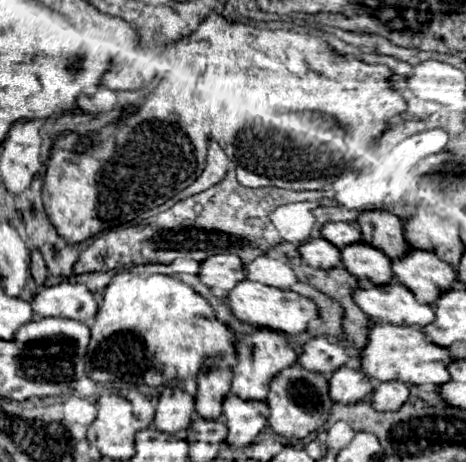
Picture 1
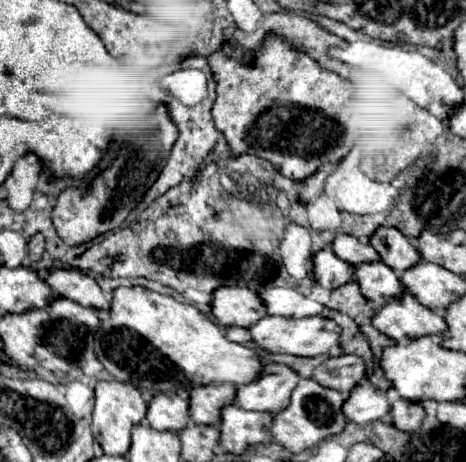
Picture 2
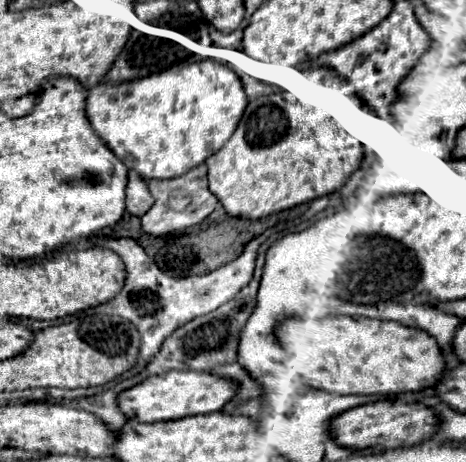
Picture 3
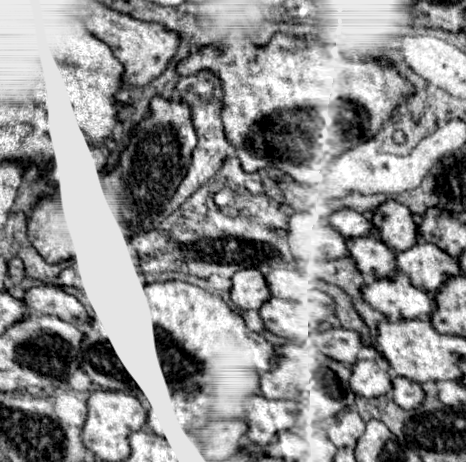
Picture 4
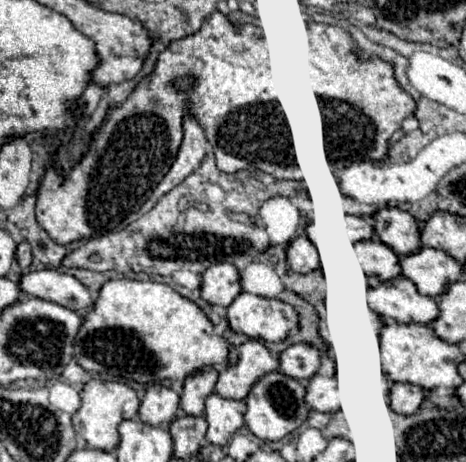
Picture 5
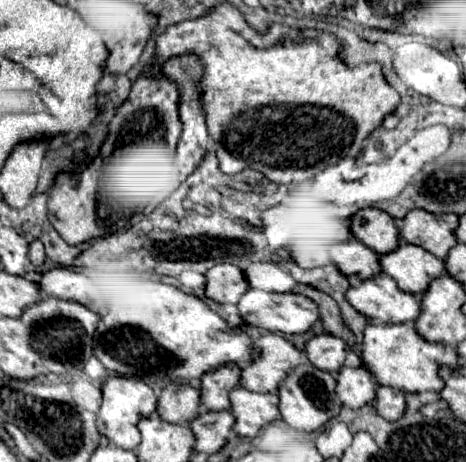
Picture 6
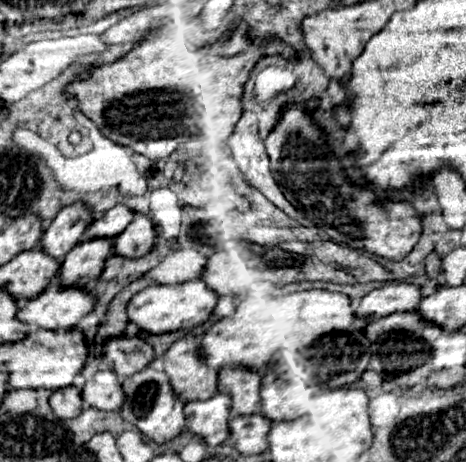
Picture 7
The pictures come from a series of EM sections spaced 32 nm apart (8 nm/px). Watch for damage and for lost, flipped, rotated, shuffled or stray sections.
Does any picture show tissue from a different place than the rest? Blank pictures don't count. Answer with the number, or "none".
3

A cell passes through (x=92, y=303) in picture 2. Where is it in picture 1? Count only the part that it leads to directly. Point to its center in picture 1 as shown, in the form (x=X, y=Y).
(x=70, y=301)

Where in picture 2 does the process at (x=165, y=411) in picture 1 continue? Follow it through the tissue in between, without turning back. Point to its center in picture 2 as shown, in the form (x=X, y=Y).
(x=168, y=411)

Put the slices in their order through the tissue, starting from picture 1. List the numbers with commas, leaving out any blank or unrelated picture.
1, 5, 6, 4, 7, 2

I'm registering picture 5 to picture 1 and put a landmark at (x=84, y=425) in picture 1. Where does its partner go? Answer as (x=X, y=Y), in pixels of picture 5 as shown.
(x=68, y=411)

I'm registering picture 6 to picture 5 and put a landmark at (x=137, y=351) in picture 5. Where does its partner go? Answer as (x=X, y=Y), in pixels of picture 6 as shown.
(x=147, y=349)

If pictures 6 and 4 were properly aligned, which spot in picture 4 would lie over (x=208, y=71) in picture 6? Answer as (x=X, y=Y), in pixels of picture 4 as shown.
(x=221, y=88)

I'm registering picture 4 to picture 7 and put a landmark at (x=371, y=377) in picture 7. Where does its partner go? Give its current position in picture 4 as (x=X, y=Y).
(x=83, y=380)

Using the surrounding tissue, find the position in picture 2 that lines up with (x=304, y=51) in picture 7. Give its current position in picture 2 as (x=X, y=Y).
(x=164, y=58)

